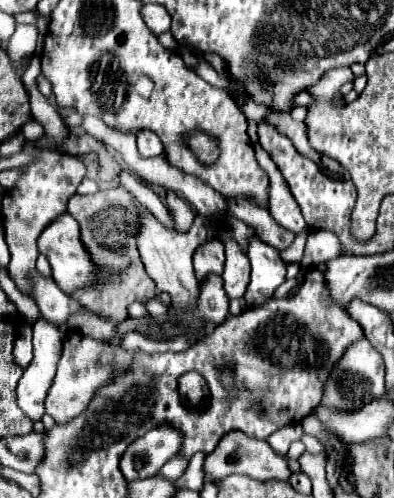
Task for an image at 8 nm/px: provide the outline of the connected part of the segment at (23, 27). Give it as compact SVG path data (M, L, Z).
M19 24L15 28L15 34L9 38L7 44L7 56L15 68L15 74L19 78L23 78L29 60L35 52L35 44L37 44L37 28L35 24Z

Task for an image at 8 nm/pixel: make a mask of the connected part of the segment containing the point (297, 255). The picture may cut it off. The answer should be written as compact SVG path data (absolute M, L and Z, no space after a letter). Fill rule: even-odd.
M303 232L303 234L299 234L297 238L295 238L295 242L287 248L287 250L283 250L281 252L281 258L283 258L283 262L287 262L287 264L291 264L291 262L301 262L301 258L303 258L303 246L305 246L305 240L307 240L307 232Z

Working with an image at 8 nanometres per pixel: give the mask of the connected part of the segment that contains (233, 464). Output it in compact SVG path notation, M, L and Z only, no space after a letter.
M237 432L237 434L225 434L223 442L219 442L217 448L213 450L213 454L209 454L205 458L205 474L209 474L213 480L225 478L229 474L245 474L245 476L259 480L259 482L269 482L269 480L285 482L285 480L289 480L291 470L287 464L287 456L277 454L267 444L267 440L257 440L257 438L251 438L243 432Z

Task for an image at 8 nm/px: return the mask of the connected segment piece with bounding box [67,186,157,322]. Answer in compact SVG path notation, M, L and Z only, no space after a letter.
M123 186L111 188L111 190L99 190L89 196L73 196L67 204L67 212L79 222L81 226L81 240L85 242L93 262L97 262L99 270L105 276L111 274L123 274L121 282L117 284L101 284L91 290L81 290L73 298L87 308L89 312L97 314L99 318L107 322L121 322L127 318L129 304L143 302L149 298L155 298L155 282L145 274L141 256L137 254L135 244L135 232L137 232L137 208L133 206L133 194L125 190Z

